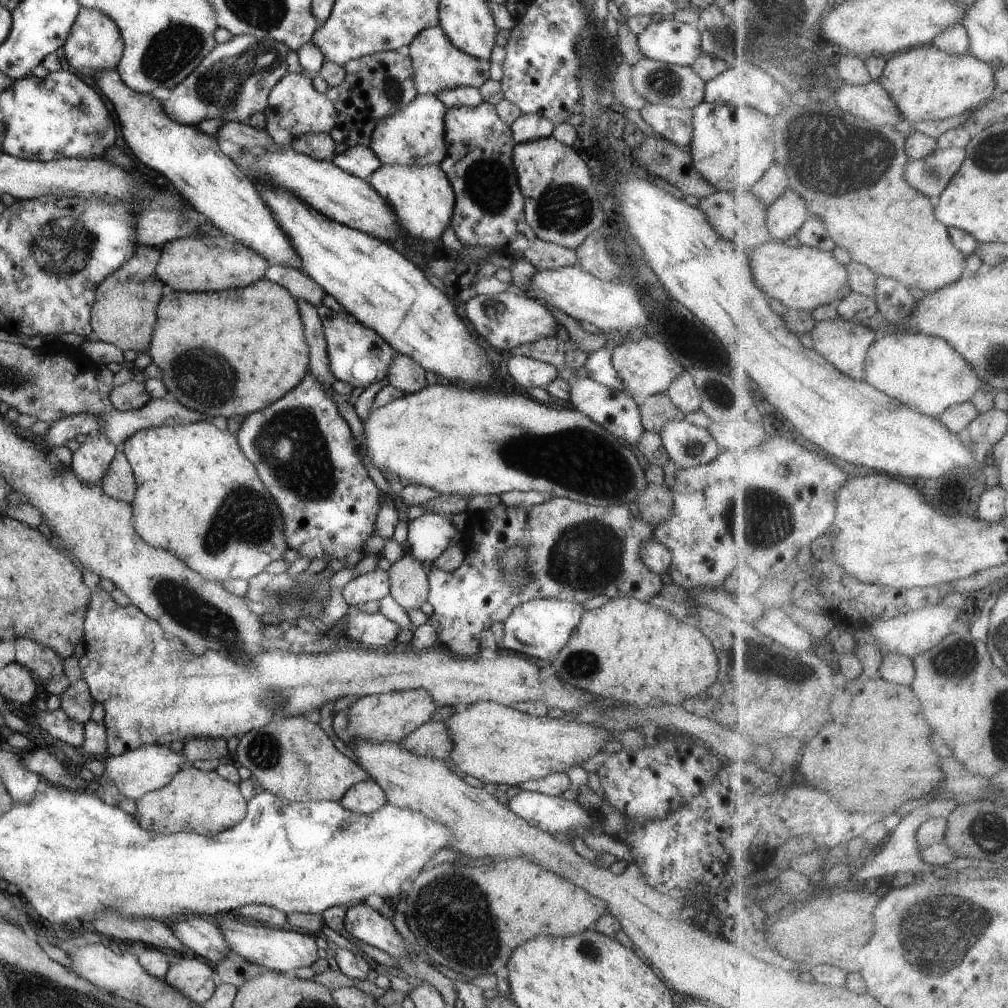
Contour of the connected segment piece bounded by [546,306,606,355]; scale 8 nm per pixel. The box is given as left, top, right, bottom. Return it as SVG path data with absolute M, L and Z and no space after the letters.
M552 306L546 307L552 312L558 323L566 327L569 334L569 341L573 342L578 348L581 348L584 353L591 355L605 346L606 335L603 333L589 333L581 327L581 323L575 318L568 316L565 312L562 312L562 310L552 308Z

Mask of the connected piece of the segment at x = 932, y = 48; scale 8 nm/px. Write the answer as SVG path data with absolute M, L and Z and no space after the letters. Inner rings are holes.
M934 44L922 45L889 60L882 84L897 100L911 124L922 120L946 120L960 116L994 99L999 90L997 70L971 52L953 55Z

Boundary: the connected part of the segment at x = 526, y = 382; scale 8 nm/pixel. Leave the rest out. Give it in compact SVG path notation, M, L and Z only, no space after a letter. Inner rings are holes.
M510 357L506 368L515 382L526 389L532 387L545 389L550 381L560 376L554 365L528 357Z

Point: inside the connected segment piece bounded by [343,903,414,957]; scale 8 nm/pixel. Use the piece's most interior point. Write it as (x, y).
(363, 922)

